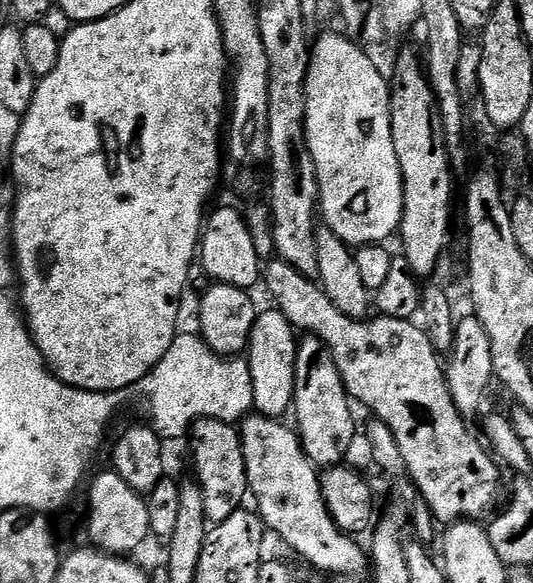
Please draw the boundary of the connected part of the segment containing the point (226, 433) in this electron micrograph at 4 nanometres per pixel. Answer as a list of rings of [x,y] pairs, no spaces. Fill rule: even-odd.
[[[202,418],[201,421],[194,422],[192,426],[192,437],[194,433],[194,469],[198,472],[196,484],[202,490],[204,499],[204,511],[206,520],[210,523],[217,523],[228,519],[243,504],[242,500],[247,500],[248,486],[246,483],[246,464],[244,463],[244,451],[242,450],[242,440],[240,433],[233,424],[217,421],[216,419]]]

